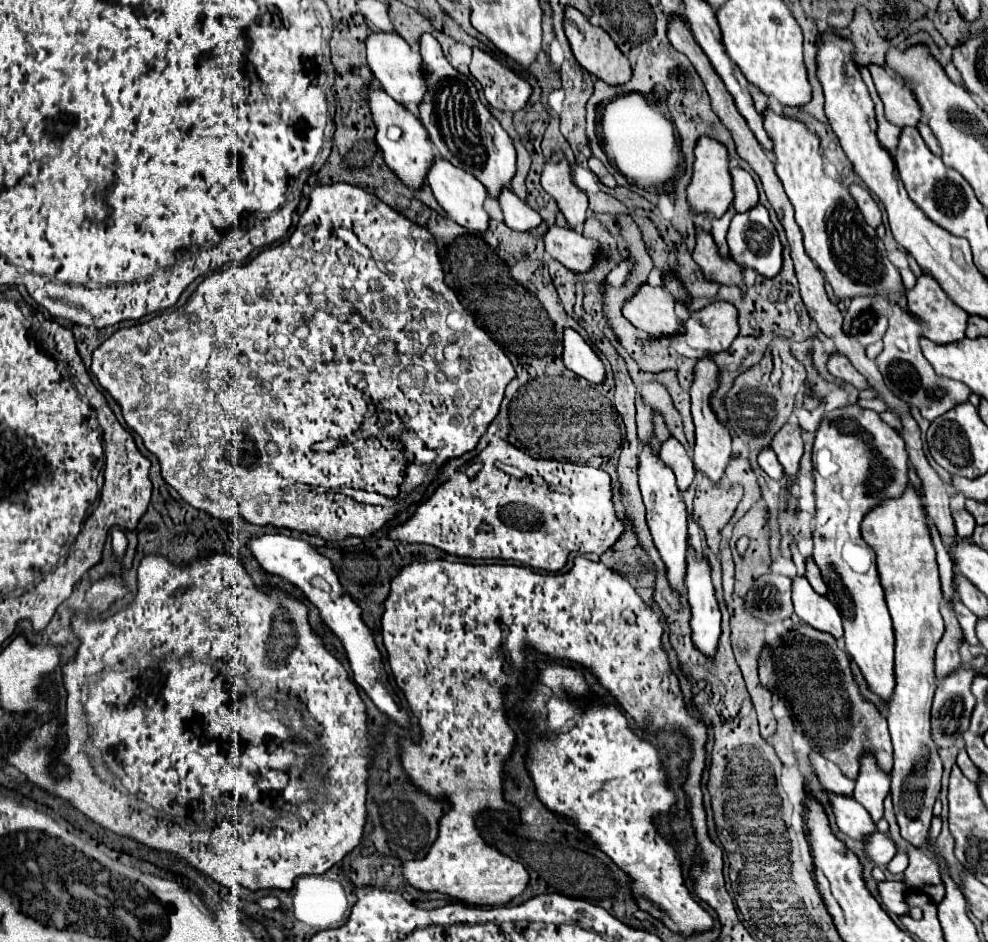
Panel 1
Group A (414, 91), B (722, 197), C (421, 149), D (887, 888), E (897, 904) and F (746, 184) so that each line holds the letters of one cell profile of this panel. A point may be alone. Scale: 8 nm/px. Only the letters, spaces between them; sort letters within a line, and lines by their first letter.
A
B
C
D E
F

